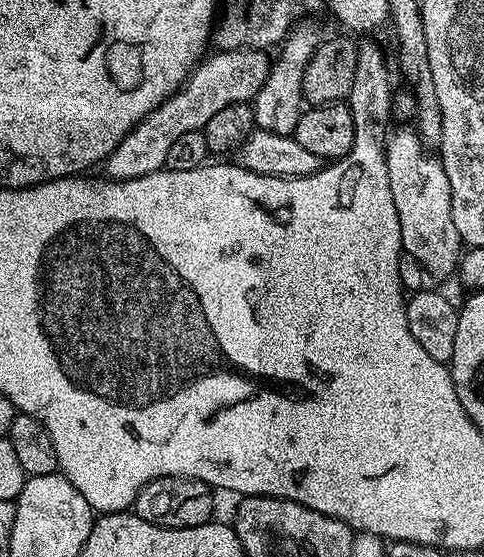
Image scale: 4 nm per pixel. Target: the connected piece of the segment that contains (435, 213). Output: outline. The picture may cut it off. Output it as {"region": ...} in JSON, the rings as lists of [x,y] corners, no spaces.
{"region":[[[401,126],[393,137],[388,137],[385,146],[387,178],[391,178],[391,198],[395,198],[395,210],[399,214],[404,255],[415,258],[430,277],[449,276],[458,271],[463,245],[451,214],[451,182],[447,182],[447,170],[429,152],[432,151],[412,127]]]}

